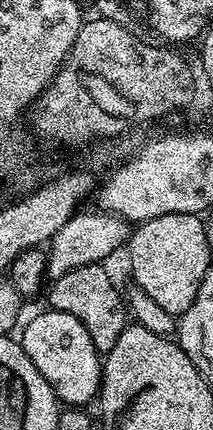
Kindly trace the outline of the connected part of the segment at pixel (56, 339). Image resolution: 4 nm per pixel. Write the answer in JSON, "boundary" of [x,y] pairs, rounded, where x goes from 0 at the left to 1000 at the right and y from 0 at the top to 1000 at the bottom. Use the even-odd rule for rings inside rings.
{"boundary":[[[207,719],[113,760],[113,781],[89,781],[122,830],[160,840],[160,858],[216,877],[235,905],[254,905],[268,930],[338,951],[376,951],[469,916],[469,874],[479,870],[479,826],[441,812],[404,756],[329,728]]]}

